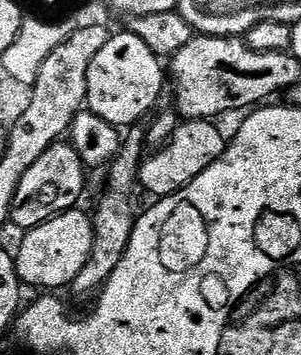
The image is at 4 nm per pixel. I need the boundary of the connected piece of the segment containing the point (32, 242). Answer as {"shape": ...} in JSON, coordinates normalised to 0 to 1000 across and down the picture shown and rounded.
{"shape":[[[272,586],[216,592],[206,603],[173,608],[120,642],[83,651],[70,662],[73,685],[53,701],[60,780],[90,808],[143,806],[143,820],[179,823],[189,806],[229,808],[252,777],[266,777],[266,755],[292,744],[292,721],[306,710],[312,631],[296,600]]]}

